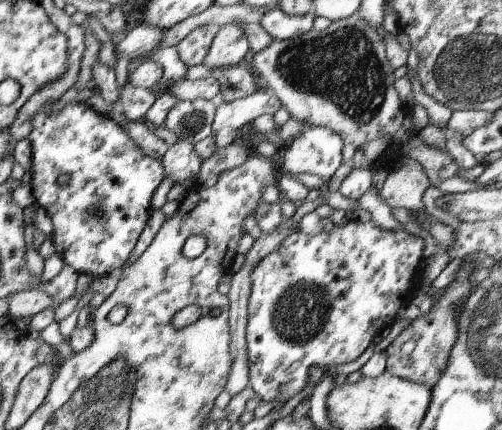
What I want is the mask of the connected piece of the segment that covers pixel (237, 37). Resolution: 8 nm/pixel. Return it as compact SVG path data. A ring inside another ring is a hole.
M238 23L218 27L218 33L210 43L202 65L206 65L212 71L220 67L234 67L242 61L248 49L248 37Z

